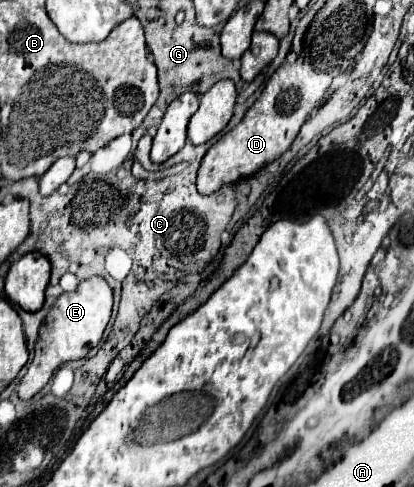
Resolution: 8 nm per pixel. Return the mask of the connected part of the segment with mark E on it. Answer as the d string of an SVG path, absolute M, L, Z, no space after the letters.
M93 276L87 280L81 280L77 290L63 292L55 304L51 306L49 314L45 316L39 338L35 344L35 356L33 362L27 368L27 374L21 378L17 386L17 394L21 400L31 400L55 374L55 370L69 362L79 360L89 354L91 348L95 348L103 336L103 330L111 318L111 306L113 306L113 292L109 284L101 276Z

